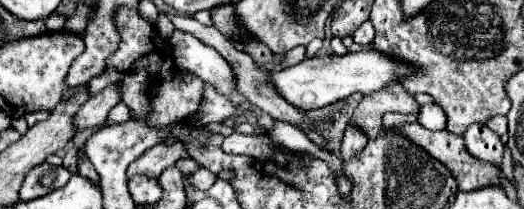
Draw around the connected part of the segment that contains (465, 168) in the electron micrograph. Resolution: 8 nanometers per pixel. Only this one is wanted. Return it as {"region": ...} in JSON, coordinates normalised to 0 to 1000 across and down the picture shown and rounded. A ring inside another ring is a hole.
{"region":[[[775,584],[775,593],[760,593],[752,603],[756,632],[771,641],[779,670],[786,670],[790,689],[805,699],[821,746],[828,746],[832,766],[840,766],[863,833],[866,852],[874,861],[874,900],[878,909],[908,909],[908,900],[920,900],[927,880],[943,880],[943,890],[954,890],[954,861],[950,861],[950,823],[943,794],[931,794],[931,775],[916,775],[912,756],[901,756],[893,737],[893,718],[885,718],[885,660],[855,632],[855,622],[840,622],[840,632],[824,632],[817,612],[809,612],[805,593],[798,584]]]}

